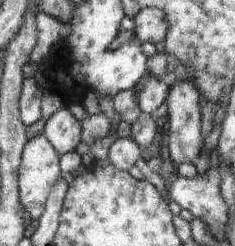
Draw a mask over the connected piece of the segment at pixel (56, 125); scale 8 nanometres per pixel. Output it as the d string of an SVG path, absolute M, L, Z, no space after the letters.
M62 107L46 121L43 135L61 155L76 151L77 145L82 142L81 122L68 107Z

